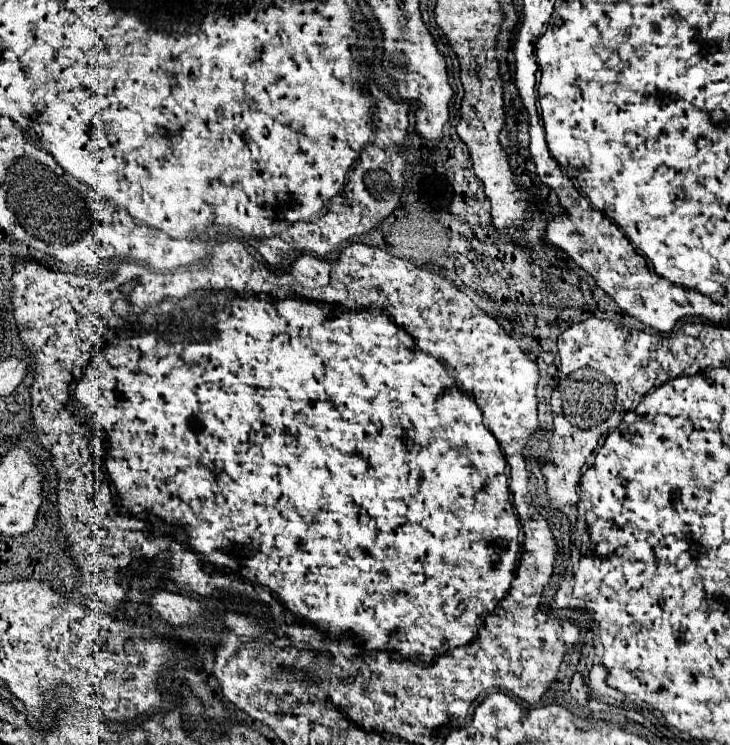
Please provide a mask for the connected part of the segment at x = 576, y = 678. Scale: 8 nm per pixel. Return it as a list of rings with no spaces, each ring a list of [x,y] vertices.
[[[575,673],[573,675],[569,688],[571,695],[577,701],[577,703],[581,706],[585,706],[584,700],[588,700],[589,692],[585,683],[585,679],[580,673]]]

